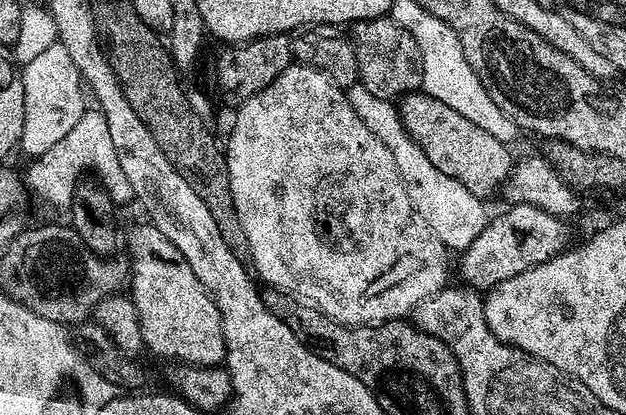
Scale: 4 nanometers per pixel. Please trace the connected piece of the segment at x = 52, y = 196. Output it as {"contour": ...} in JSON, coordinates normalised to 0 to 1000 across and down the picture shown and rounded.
{"contour":[[[152,260],[134,263],[123,299],[117,299],[117,308],[97,337],[91,337],[91,347],[85,347],[78,366],[54,383],[48,398],[43,419],[40,417],[40,439],[48,465],[51,458],[65,484],[77,487],[81,496],[105,499],[112,489],[113,460],[118,458],[120,441],[128,436],[131,419],[126,417],[131,410],[147,410],[153,419],[147,422],[161,441],[179,487],[195,492],[216,477],[206,431],[187,386],[187,366],[181,359],[174,299],[168,299],[168,280]]]}

